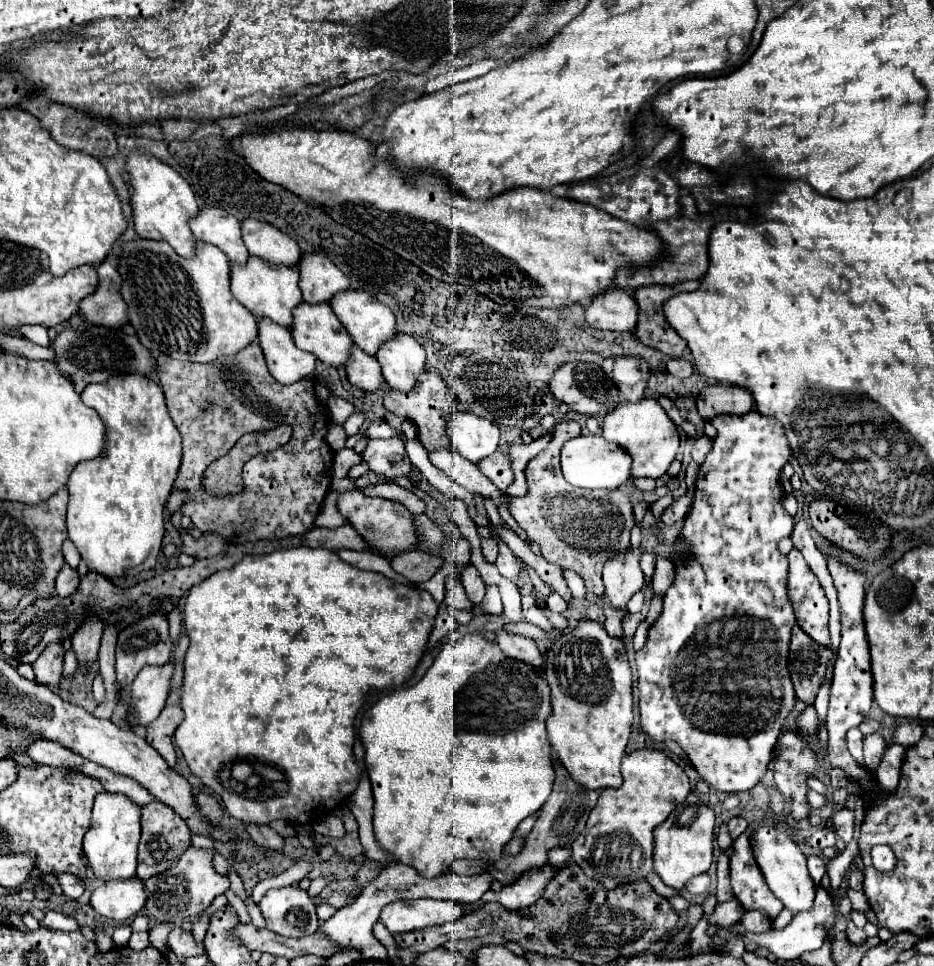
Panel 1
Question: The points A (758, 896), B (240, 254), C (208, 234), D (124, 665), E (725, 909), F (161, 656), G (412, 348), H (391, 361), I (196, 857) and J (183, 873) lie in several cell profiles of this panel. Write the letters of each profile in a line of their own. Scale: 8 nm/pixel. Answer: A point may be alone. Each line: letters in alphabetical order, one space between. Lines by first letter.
A
B C
D F
E
G H
I J

